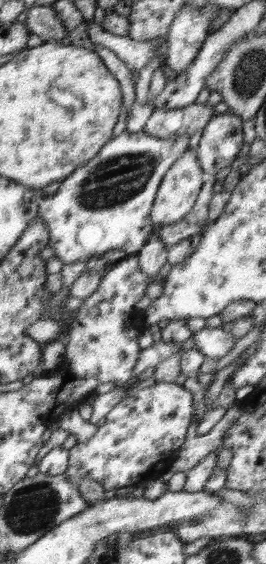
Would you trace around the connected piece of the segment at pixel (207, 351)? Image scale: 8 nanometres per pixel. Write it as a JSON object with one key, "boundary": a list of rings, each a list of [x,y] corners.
{"boundary":[[[204,327],[193,333],[194,348],[212,360],[220,360],[235,347],[237,338],[223,327]]]}

